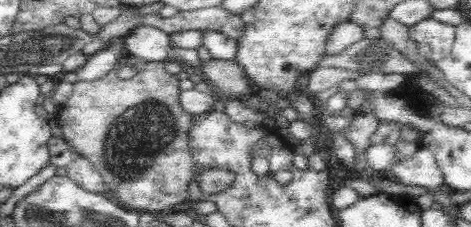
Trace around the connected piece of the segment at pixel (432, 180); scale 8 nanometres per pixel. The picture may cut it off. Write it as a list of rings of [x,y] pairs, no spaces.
[[[416,150],[411,158],[393,166],[393,174],[405,186],[419,186],[435,190],[444,185],[444,178],[435,157],[428,150]]]

